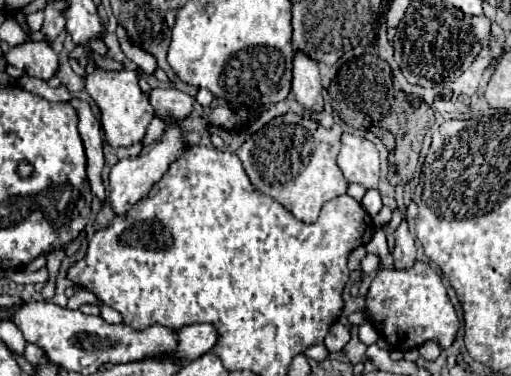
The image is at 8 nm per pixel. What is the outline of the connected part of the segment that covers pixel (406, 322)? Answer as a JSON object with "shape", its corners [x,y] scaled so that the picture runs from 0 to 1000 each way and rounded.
{"shape":[[[738,612],[714,660],[722,676],[734,676],[742,686],[738,734],[714,787],[714,830],[742,894],[757,904],[761,926],[796,936],[820,926],[840,904],[851,904],[863,931],[879,926],[898,883],[898,846],[875,787],[875,766],[867,761],[863,734],[824,691],[793,718],[773,713],[769,676],[757,654],[750,612]]]}

